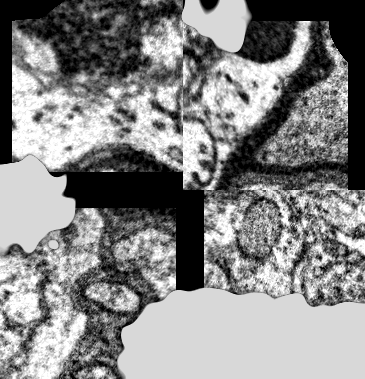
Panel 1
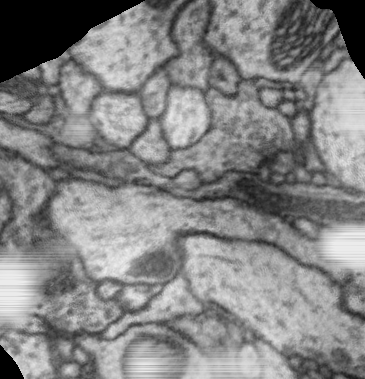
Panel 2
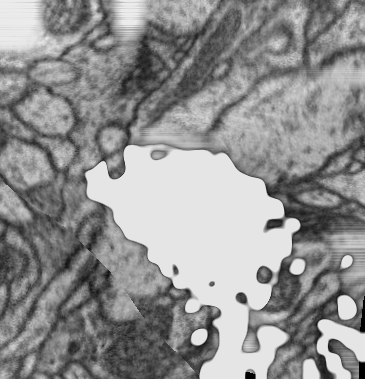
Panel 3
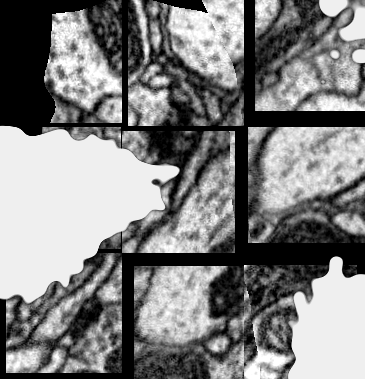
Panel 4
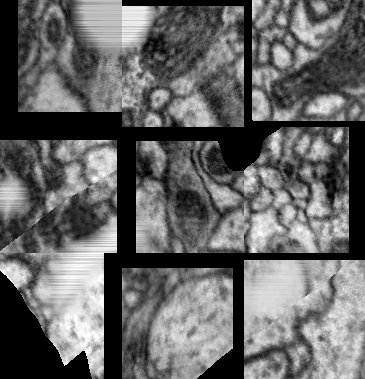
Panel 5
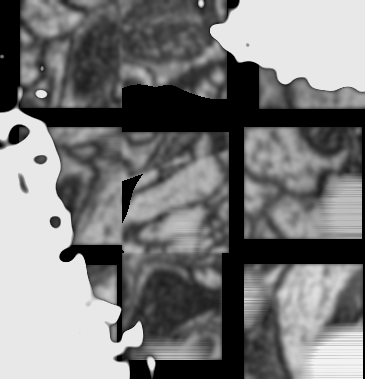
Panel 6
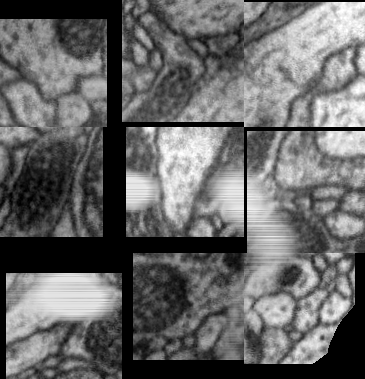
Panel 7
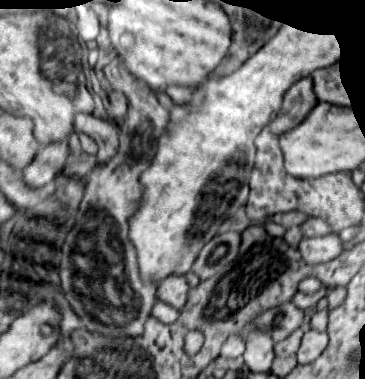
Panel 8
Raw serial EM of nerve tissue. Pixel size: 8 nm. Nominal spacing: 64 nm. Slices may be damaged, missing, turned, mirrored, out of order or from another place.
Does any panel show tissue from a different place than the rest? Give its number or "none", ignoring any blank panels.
1

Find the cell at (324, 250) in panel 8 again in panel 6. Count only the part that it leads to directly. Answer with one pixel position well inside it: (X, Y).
(211, 279)

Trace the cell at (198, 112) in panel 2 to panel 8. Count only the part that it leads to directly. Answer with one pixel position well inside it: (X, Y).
(13, 134)

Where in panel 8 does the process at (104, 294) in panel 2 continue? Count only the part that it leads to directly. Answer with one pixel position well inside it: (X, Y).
(166, 315)

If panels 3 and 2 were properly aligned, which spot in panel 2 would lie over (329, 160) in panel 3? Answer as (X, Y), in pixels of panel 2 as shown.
(294, 355)

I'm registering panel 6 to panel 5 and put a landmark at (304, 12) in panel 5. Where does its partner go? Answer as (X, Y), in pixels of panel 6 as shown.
(210, 351)

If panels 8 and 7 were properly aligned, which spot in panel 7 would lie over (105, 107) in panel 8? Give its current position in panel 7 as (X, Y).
(139, 53)

